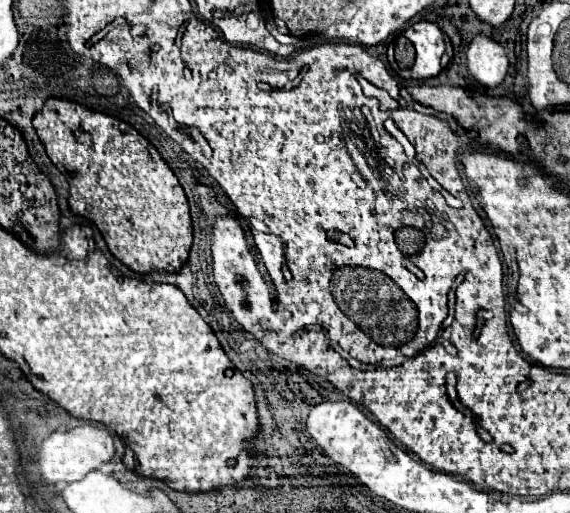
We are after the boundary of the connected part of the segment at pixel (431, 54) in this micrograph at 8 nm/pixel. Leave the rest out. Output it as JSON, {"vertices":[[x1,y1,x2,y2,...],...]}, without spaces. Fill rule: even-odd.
{"vertices":[[421,20,409,28,403,30,403,36,411,40,415,46,415,62,409,68,395,68,395,72,403,78,413,78,413,80,425,80,437,76,453,58,453,48,449,36,433,22]]}

